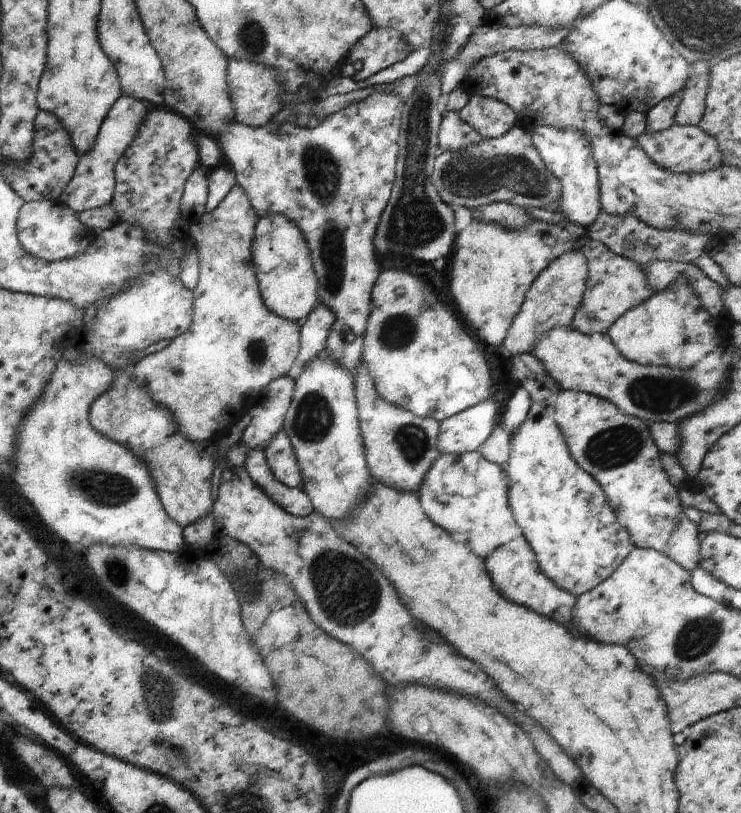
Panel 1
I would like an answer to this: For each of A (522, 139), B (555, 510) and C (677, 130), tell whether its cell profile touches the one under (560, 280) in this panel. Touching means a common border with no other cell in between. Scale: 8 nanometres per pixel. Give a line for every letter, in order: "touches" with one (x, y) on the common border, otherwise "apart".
A: apart
B: touches (518, 352)
C: apart

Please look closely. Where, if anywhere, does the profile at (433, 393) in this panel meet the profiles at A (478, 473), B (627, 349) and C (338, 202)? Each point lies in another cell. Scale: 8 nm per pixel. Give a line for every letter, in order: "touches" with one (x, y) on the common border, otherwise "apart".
A: apart
B: apart
C: touches (367, 315)

